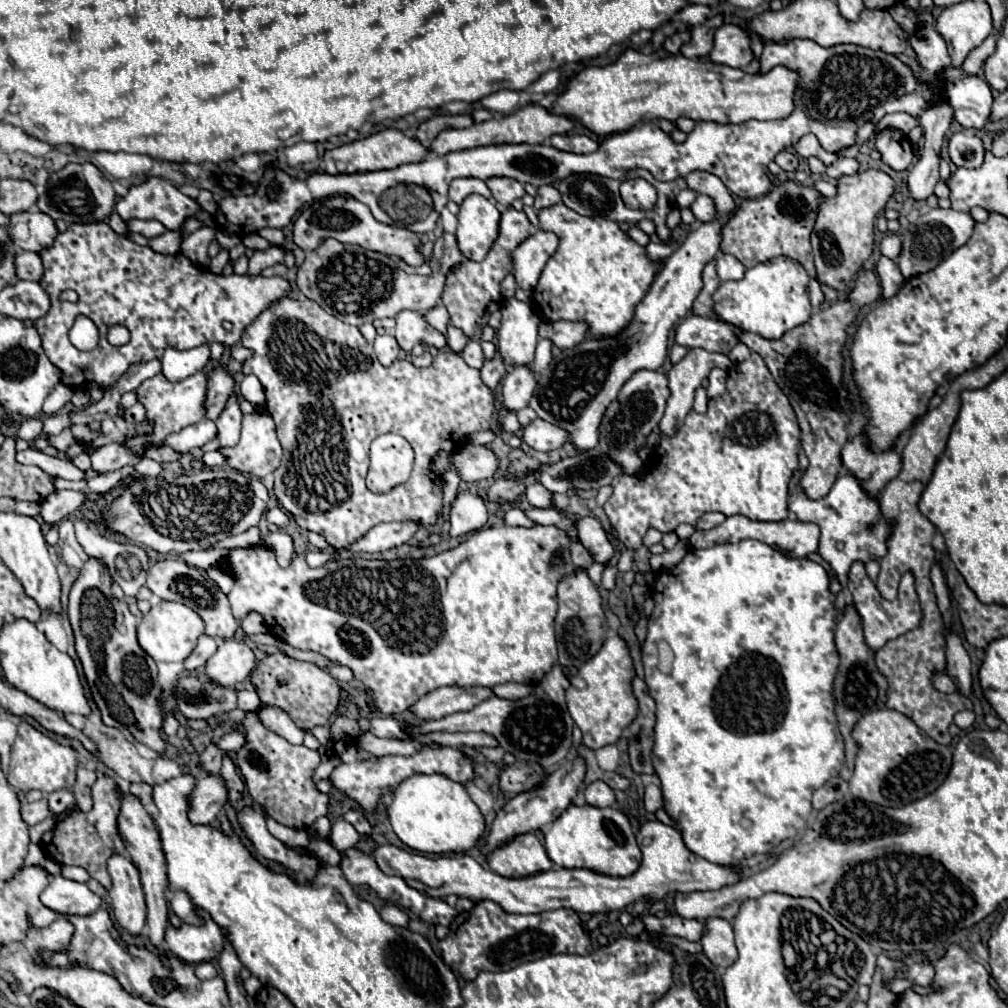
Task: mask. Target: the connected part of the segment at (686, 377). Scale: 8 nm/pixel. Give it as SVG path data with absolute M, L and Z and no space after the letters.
M691 349L683 361L673 365L669 371L669 389L671 397L667 401L665 415L659 421L659 431L667 437L675 435L679 427L685 421L685 415L693 407L695 389L701 385L701 381L709 375L713 367L729 369L731 361L727 355L721 353L709 353L705 349Z

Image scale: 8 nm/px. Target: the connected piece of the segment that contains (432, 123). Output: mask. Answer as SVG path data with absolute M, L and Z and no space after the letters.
M435 115L423 123L419 123L415 139L423 145L427 145L431 139L437 137L443 129L453 129L453 127L471 127L473 119L471 115Z

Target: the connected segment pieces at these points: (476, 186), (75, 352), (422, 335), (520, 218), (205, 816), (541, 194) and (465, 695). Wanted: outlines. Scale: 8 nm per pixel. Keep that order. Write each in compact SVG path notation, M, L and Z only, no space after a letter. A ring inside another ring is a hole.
M469 177L469 179L455 179L449 185L449 199L455 201L457 205L461 205L463 199L467 195L471 195L471 193L479 193L479 195L491 199L491 191L485 185L485 181L481 181L481 179L473 179L473 177Z
M97 221L97 223L91 223L91 225L69 225L67 231L59 233L59 235L55 237L55 241L53 241L51 247L47 247L47 249L43 249L43 253L39 253L39 257L41 257L41 261L43 261L43 277L41 277L39 285L49 293L49 297L51 297L51 309L49 309L47 315L43 315L43 317L41 317L39 321L35 321L33 325L35 325L35 329L37 329L39 337L41 337L41 345L43 345L45 353L47 353L49 361L61 371L61 381L63 381L63 385L69 383L69 387L77 387L77 381L79 381L81 375L85 377L87 383L95 381L101 389L115 387L117 379L129 369L129 365L133 365L133 363L145 363L145 361L151 361L151 359L161 359L161 357L163 357L163 351L165 351L167 347L173 347L173 349L193 349L193 347L199 347L199 345L205 345L205 343L209 345L209 343L213 343L213 341L217 341L217 343L221 343L221 345L225 345L225 347L231 347L231 345L239 343L243 329L245 329L263 309L267 309L273 301L277 301L277 299L281 299L283 295L289 293L289 283L287 283L283 277L263 277L263 275L257 275L257 277L255 277L255 275L235 275L235 273L233 273L233 275L215 275L215 273L211 273L209 269L203 269L203 267L199 267L199 265L193 265L183 253L163 255L163 253L153 251L153 249L147 247L147 245L145 245L145 247L135 245L135 243L131 243L127 237L115 233L105 221ZM65 289L73 289L73 291L77 293L79 301L77 301L77 303L59 301L59 293L65 291ZM77 315L87 315L87 317L99 327L99 335L101 335L101 337L99 337L99 345L97 345L91 353L79 351L79 349L69 341L69 329L71 329L71 325L73 325L73 321L75 321ZM223 321L231 321L233 327L231 327L229 331L225 331L223 325L221 325ZM113 325L123 325L123 327L127 327L127 329L131 331L131 341L125 343L125 345L121 345L121 347L111 345L111 343L107 341L107 331L109 331L109 327L113 327Z
M403 311L397 315L397 327L393 331L399 347L405 353L411 353L411 349L421 343L421 345L433 345L437 349L447 347L447 339L437 333L433 327L425 323L421 313L417 311Z
M507 209L501 215L499 237L493 243L493 247L487 253L487 257L481 263L463 261L463 263L455 265L447 273L447 281L445 281L445 289L441 293L441 301L443 301L443 305L447 307L447 311L451 315L451 325L461 329L469 339L479 341L481 339L481 331L483 331L483 327L489 321L489 315L493 311L501 309L499 283L503 281L505 275L511 273L511 249L515 249L515 245L523 243L529 235L531 235L531 223L529 223L527 215L523 211Z
M203 775L191 795L189 819L193 823L213 823L227 801L227 787L221 775Z
M543 185L543 187L537 189L535 209L545 209L545 207L551 207L551 205L557 205L557 203L561 203L561 195L553 185Z
M439 687L415 701L409 711L417 719L441 719L451 713L471 711L475 705L489 697L493 697L493 693L485 687Z

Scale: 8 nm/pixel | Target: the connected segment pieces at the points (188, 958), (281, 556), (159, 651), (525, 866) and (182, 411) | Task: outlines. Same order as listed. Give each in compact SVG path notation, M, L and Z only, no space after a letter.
M201 911L201 917L205 919L205 925L193 927L193 925L181 925L179 929L167 929L165 941L169 945L169 951L179 957L185 963L203 963L215 959L223 949L223 935L217 923L209 917L209 913Z
M273 531L273 533L269 533L263 541L269 543L269 547L275 551L277 561L279 561L281 567L287 567L287 565L291 563L291 557L293 557L295 551L293 551L293 539L291 539L287 533L283 533L283 531Z
M161 601L143 615L143 621L137 625L137 639L155 661L185 661L203 635L203 629L203 619L193 609L183 603Z
M533 833L515 835L505 845L493 849L487 857L491 871L503 877L527 877L553 867L541 841Z
M197 371L195 375L179 381L179 383L171 383L167 381L161 373L143 381L139 387L137 387L137 395L139 395L139 401L145 405L147 409L147 419L153 421L153 435L137 435L137 437L131 437L127 439L125 447L135 451L135 453L145 453L145 457L149 459L155 459L155 461L177 461L179 453L173 451L171 447L163 445L159 449L147 449L145 447L151 443L151 441L163 441L169 433L177 433L181 431L183 427L187 425L193 425L193 423L199 423L205 419L205 393L207 393L207 379L205 379L205 373L203 371Z

